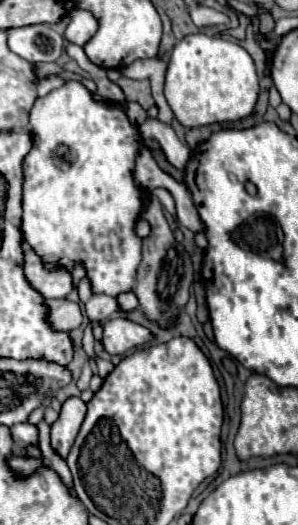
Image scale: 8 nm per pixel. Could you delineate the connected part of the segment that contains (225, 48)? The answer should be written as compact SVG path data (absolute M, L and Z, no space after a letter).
M189 34L175 44L167 68L165 98L183 126L195 128L241 120L255 110L257 96L259 78L255 62L239 44L207 34Z

